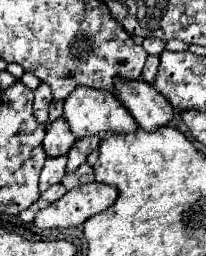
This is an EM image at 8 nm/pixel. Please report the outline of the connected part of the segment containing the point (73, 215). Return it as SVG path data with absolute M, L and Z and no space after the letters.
M89 182L69 190L57 202L43 208L33 224L37 228L71 228L81 226L87 218L107 210L117 200L117 188L103 182Z

